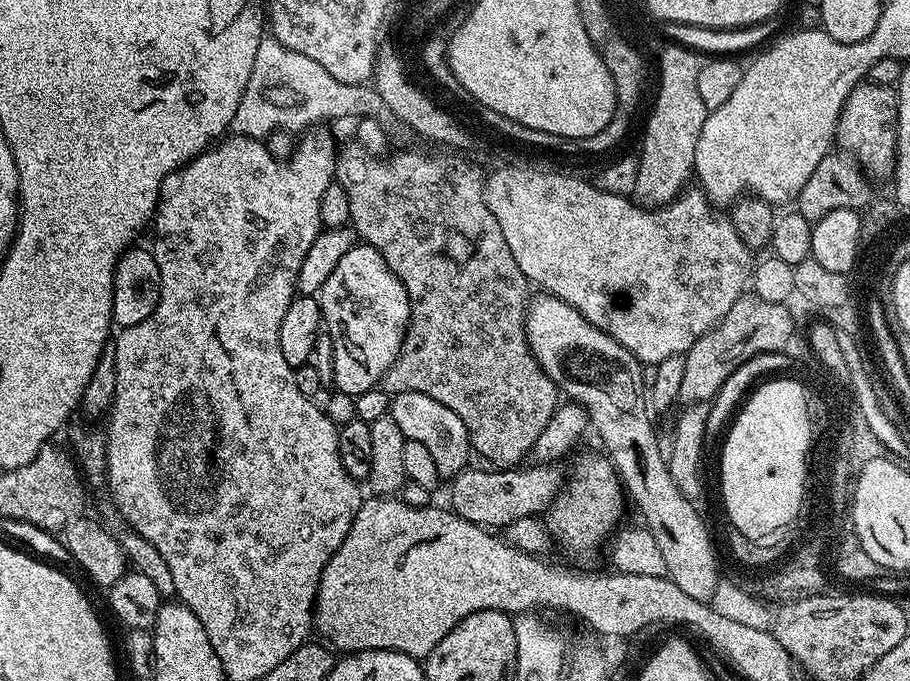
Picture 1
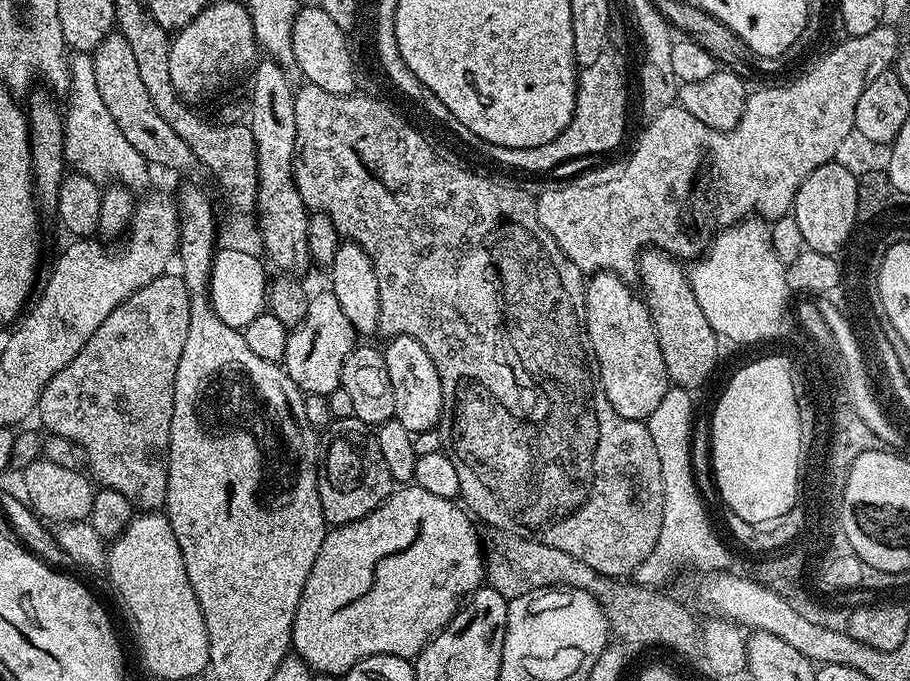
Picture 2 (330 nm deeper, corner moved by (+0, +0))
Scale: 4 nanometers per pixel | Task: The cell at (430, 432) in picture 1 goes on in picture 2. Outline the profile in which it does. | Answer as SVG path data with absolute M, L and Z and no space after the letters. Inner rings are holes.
M394 336L383 345L384 361L390 370L390 382L394 382L395 419L412 433L433 431L443 414L444 395L442 378L430 362L430 354L422 347L422 342L414 342L409 336Z

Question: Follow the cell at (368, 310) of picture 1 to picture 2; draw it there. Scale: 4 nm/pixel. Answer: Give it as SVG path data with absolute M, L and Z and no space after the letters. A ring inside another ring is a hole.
M324 290L309 299L304 322L289 331L282 367L301 392L328 397L334 389L340 387L342 366L357 344L358 334L350 318L342 314L338 298L334 298L332 291Z

